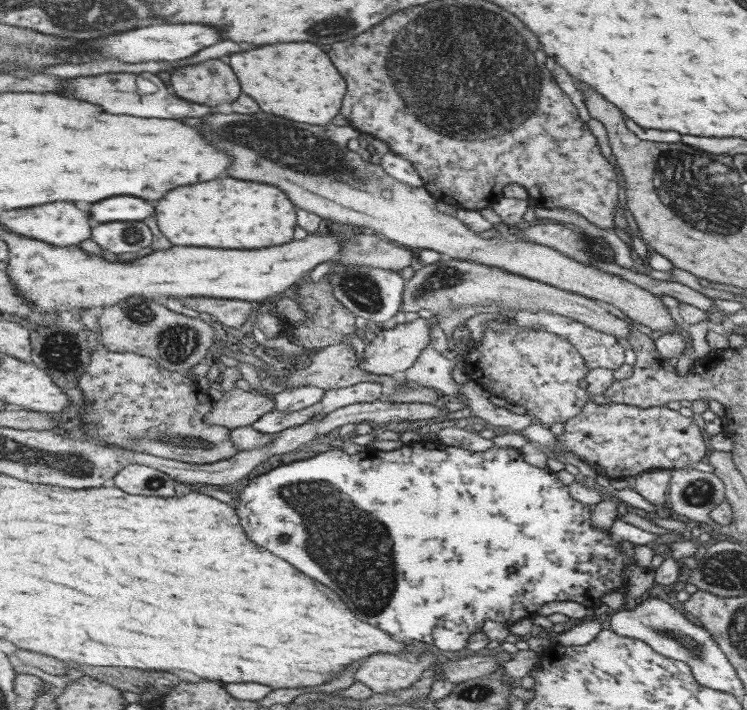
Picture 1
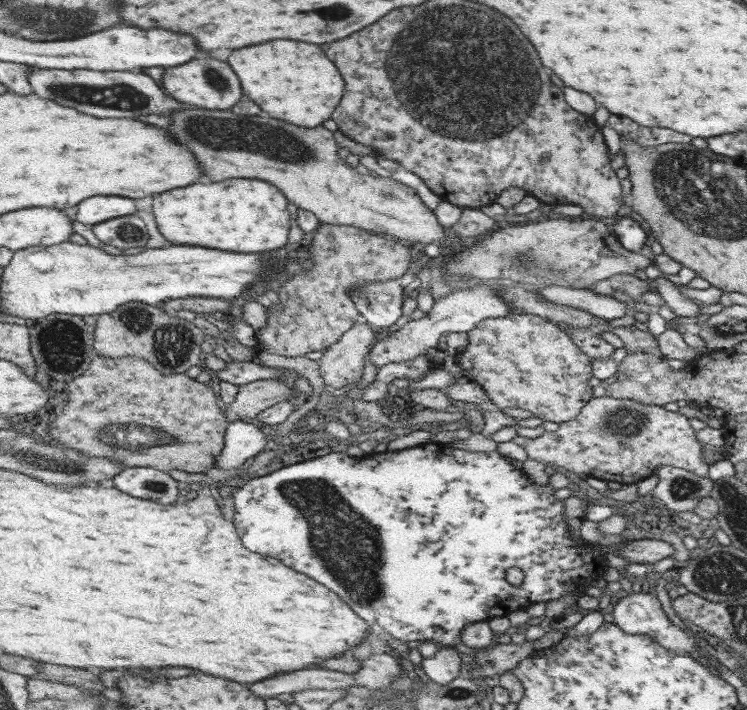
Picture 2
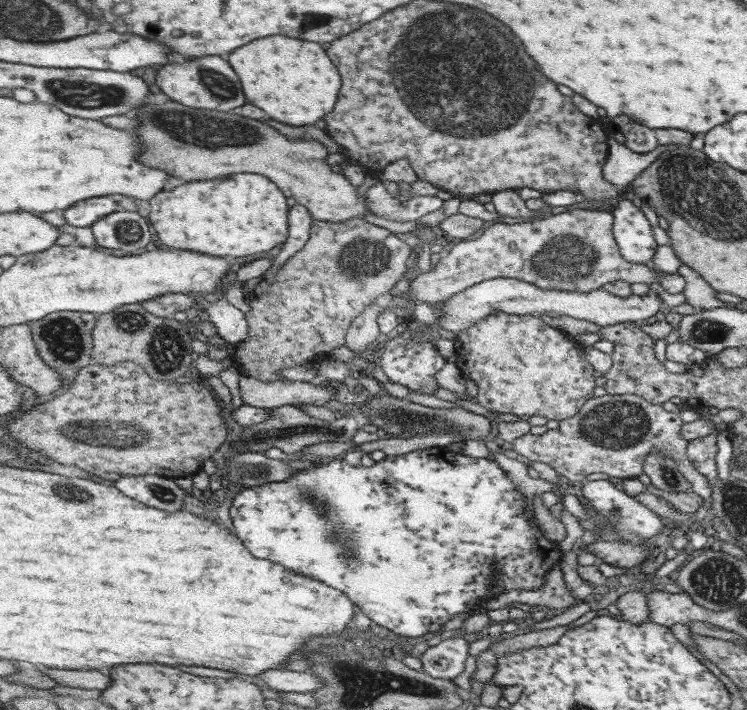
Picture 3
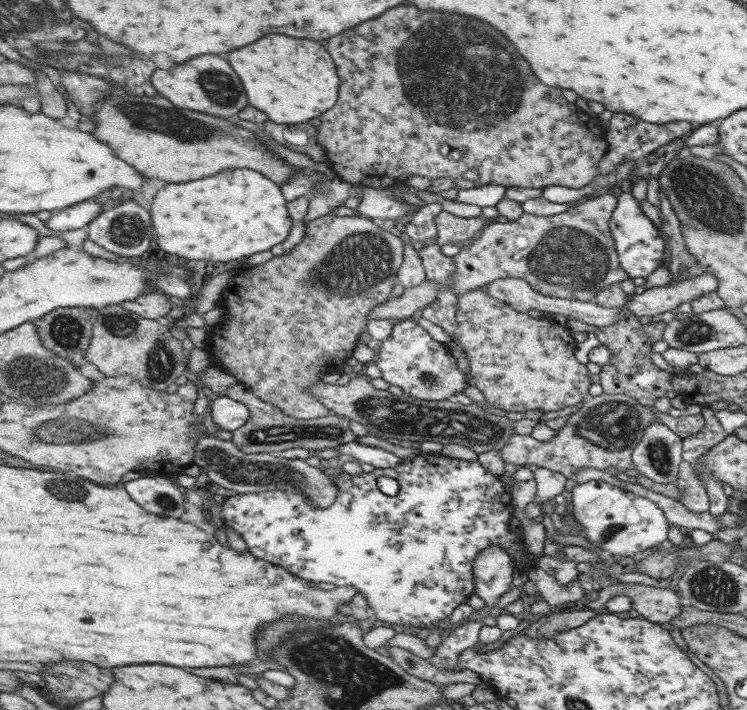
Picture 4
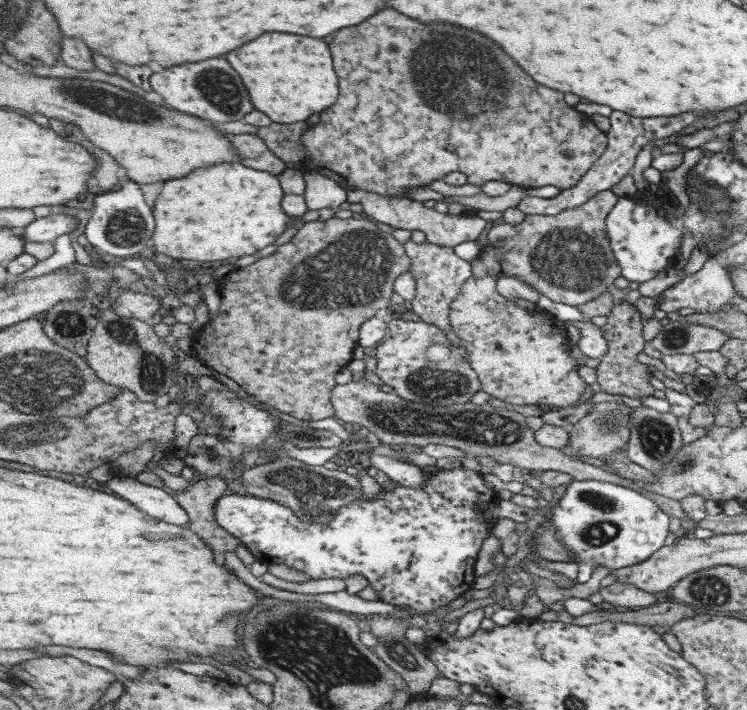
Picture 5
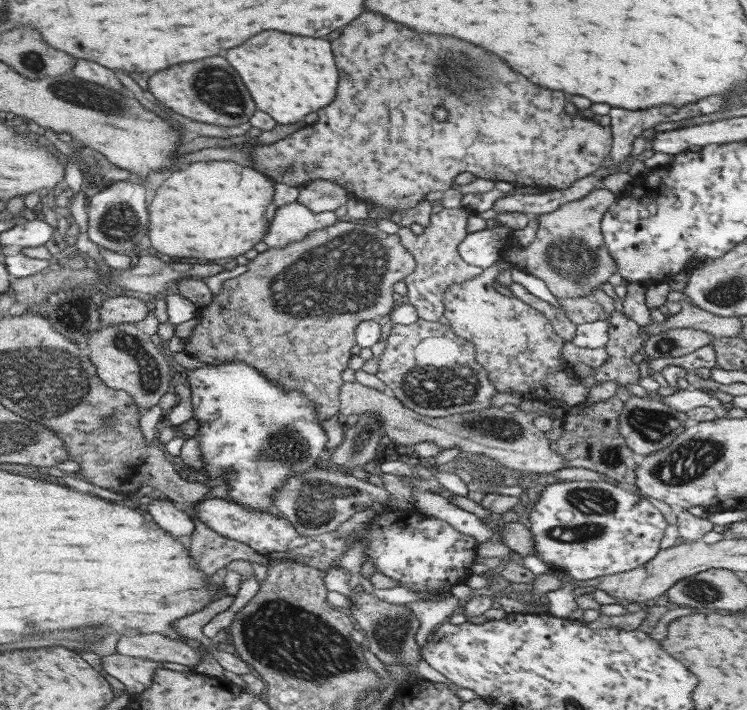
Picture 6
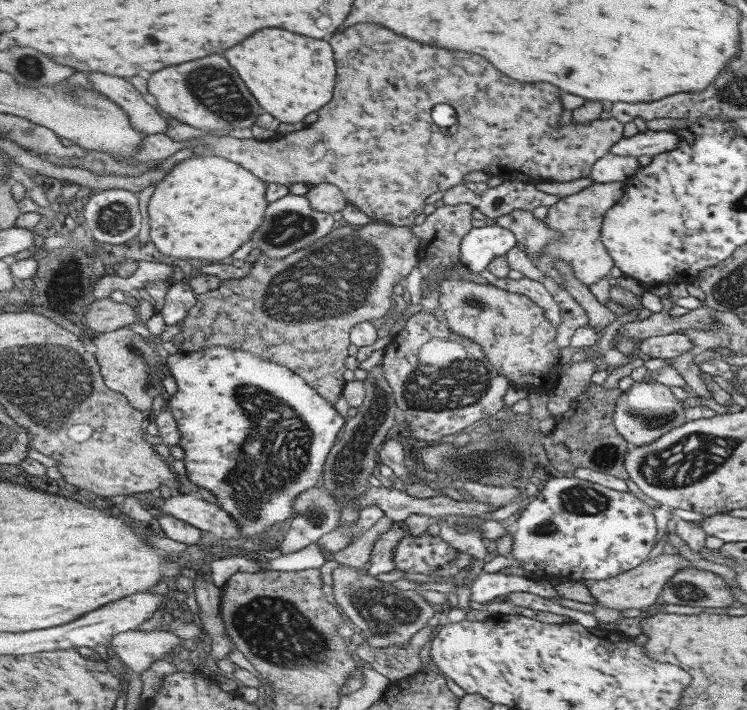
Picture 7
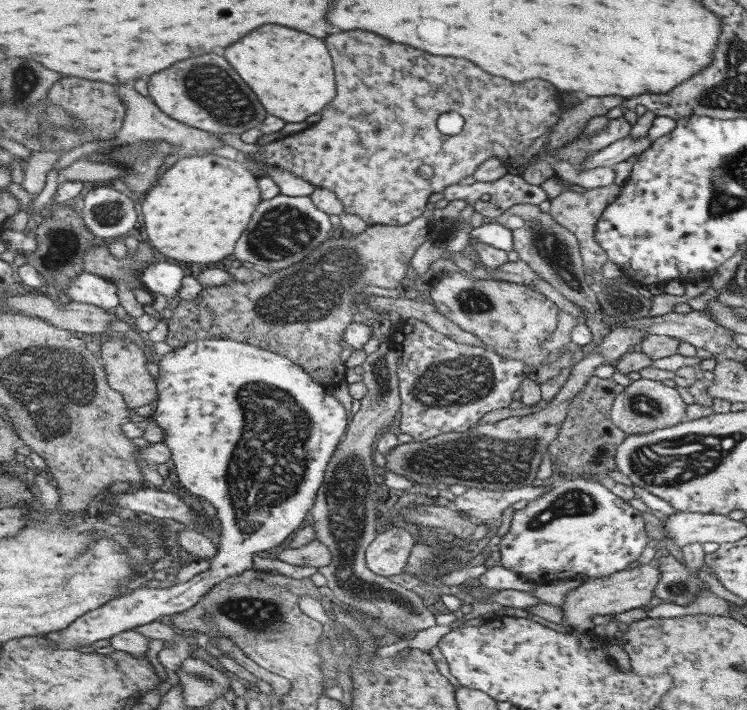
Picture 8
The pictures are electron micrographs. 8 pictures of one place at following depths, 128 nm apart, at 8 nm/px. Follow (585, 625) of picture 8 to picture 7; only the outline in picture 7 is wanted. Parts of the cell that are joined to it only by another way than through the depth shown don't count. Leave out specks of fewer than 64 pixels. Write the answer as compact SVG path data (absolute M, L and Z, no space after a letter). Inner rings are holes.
M676 551L671 553L661 553L654 558L647 559L645 562L638 564L634 569L625 573L618 574L617 577L607 578L602 582L583 581L587 591L591 593L595 604L602 604L607 608L621 610L624 608L637 608L646 610L651 607L657 596L660 595L664 584L681 568L690 568L689 560L680 556Z

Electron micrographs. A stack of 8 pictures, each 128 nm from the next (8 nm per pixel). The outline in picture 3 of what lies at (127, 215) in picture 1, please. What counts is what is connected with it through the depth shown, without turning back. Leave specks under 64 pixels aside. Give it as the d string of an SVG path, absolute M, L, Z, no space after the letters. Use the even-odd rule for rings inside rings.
M109 196L95 197L79 202L63 212L63 216L71 226L91 227L97 220L117 212L119 204Z

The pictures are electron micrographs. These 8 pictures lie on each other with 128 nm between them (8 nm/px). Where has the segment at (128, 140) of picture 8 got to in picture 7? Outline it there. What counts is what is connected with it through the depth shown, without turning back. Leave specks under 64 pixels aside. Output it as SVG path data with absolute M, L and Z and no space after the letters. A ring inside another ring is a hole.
M87 74L95 89L107 95L113 102L119 103L130 114L135 129L147 133L147 136L165 133L167 120L157 107L145 102L143 94L131 84L128 78L111 76L111 74Z

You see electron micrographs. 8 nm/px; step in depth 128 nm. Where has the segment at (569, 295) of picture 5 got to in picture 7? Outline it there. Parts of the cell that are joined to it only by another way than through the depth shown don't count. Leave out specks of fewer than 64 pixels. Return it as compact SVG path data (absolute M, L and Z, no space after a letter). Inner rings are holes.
M623 181L612 183L595 183L583 188L577 194L563 197L560 202L549 207L549 211L545 217L545 222L553 228L553 230L561 230L561 236L565 239L557 239L549 245L545 245L543 255L535 257L532 261L543 270L547 276L551 276L557 281L558 286L564 287L563 273L555 267L555 260L563 260L569 262L573 268L573 276L575 280L579 280L581 284L589 286L595 284L601 278L608 278L611 267L614 265L611 257L607 254L603 242L601 242L601 224L603 224L603 214L613 204L617 203L625 192Z

